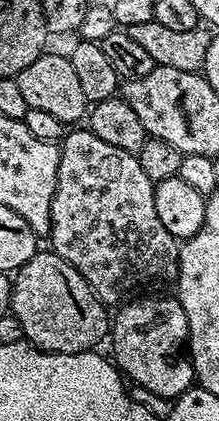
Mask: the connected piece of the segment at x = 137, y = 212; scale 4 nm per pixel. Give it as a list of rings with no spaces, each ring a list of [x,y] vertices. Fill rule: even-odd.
[[[72,128],[65,133],[59,143],[60,159],[58,160],[58,184],[54,190],[54,200],[52,201],[52,229],[50,231],[50,248],[62,260],[66,260],[74,267],[81,276],[90,284],[90,288],[100,297],[100,301],[109,308],[119,307],[145,292],[160,292],[163,286],[171,287],[178,276],[178,260],[180,259],[180,242],[166,232],[162,220],[158,217],[158,207],[155,204],[156,183],[146,176],[142,168],[139,157],[130,152],[122,152],[122,148],[114,148],[114,144],[106,144],[106,140],[101,140],[99,136],[94,136],[94,132],[87,128]]]

